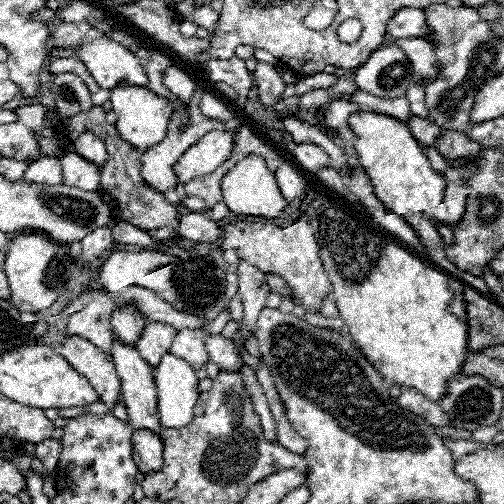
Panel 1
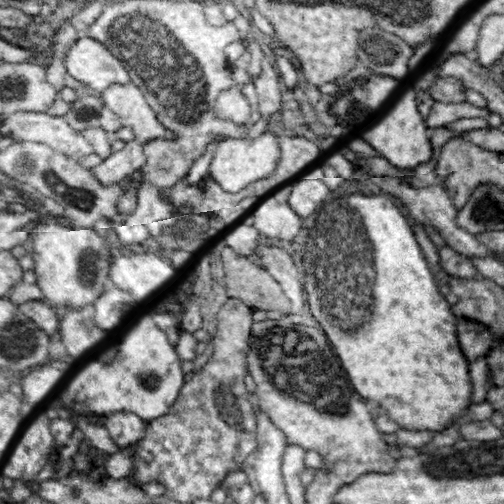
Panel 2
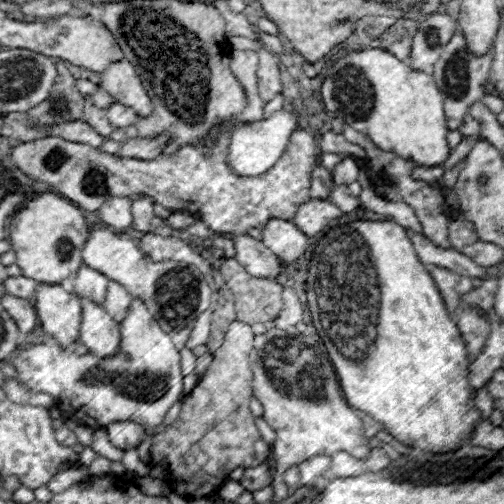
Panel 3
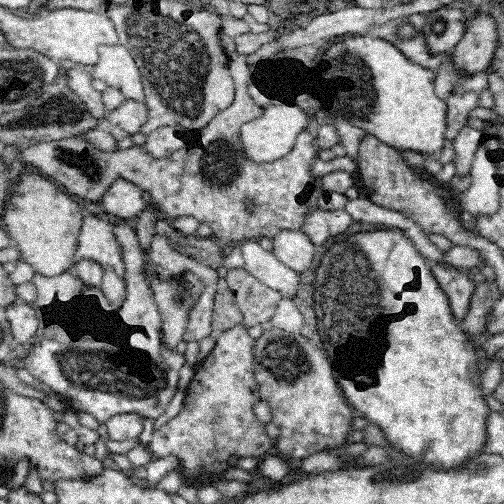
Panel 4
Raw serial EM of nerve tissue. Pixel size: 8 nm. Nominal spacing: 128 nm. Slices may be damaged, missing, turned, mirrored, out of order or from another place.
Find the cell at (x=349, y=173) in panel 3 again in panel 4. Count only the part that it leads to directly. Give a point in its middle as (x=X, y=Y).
(x=337, y=182)

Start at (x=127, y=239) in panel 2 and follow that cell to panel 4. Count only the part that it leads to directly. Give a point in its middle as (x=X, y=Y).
(x=124, y=200)

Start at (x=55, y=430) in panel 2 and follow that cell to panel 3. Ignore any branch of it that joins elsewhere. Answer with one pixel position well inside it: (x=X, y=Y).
(x=65, y=436)

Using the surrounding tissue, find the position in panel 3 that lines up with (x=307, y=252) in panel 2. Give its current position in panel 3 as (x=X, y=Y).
(x=305, y=261)

